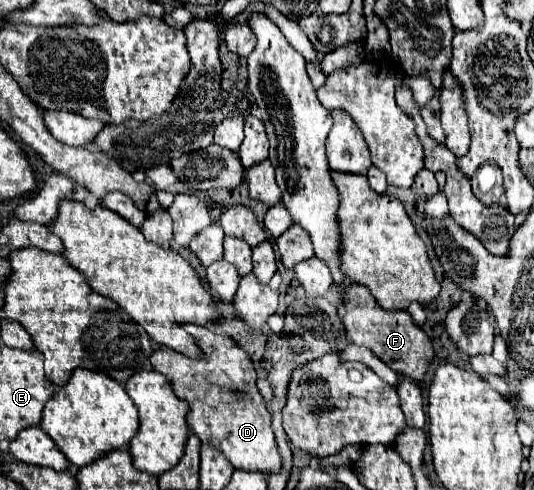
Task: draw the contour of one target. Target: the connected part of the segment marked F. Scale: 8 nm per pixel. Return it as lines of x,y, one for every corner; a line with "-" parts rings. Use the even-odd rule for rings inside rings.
352,284
348,288
348,302
344,304
342,322
346,326
348,338
354,344
370,348
394,372
406,374
418,382
424,378
424,374
434,358
434,348
432,348
432,342
426,336
426,332
414,324
414,320
410,318
408,312
404,312
404,310
388,312
374,300
374,296
368,292
366,286

